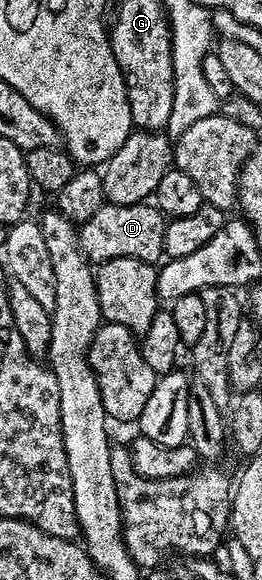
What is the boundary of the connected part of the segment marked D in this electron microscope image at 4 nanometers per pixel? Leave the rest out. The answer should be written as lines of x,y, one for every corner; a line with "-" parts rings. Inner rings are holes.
150,202
132,206
103,203
102,208
96,210
96,214
92,214
92,218
88,218
88,222
84,222
77,229
78,246
82,250
82,255
95,265
125,256
135,256
144,262
157,265
164,256
166,222
167,217

